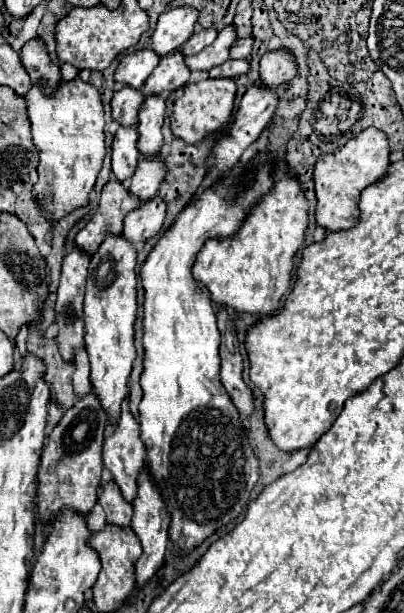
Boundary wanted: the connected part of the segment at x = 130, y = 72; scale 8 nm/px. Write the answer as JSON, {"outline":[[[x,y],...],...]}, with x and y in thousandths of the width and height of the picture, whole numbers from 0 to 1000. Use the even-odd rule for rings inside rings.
{"outline":[[[369,78],[314,88],[300,95],[300,101],[285,114],[285,134],[349,147],[349,140],[359,137],[359,131],[369,127],[369,121],[384,114],[389,104],[394,104],[394,95]]]}

